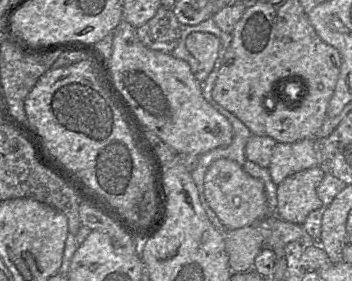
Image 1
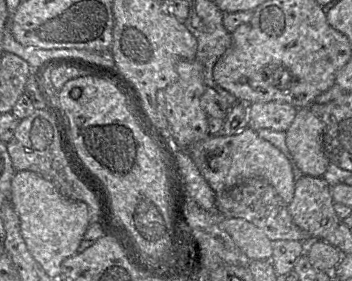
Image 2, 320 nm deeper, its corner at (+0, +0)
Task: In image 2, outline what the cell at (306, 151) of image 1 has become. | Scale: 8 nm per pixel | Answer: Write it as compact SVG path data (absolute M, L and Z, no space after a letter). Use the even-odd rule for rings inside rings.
M300 108L285 133L286 146L301 172L323 177L330 161L322 143L320 119L309 108Z

